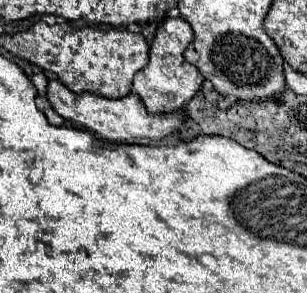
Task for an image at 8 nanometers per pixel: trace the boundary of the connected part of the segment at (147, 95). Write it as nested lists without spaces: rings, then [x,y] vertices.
[[[167,18],[155,32],[151,50],[149,50],[149,64],[135,74],[133,86],[135,94],[141,96],[145,108],[151,114],[171,114],[179,112],[191,96],[195,96],[203,84],[201,72],[185,62],[183,52],[193,42],[193,30],[183,18]]]

